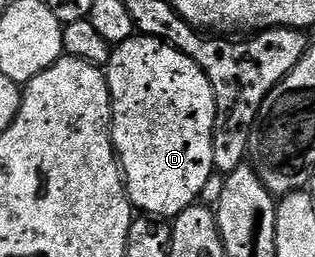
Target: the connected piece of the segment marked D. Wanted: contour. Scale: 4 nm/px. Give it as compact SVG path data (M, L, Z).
M135 34L111 51L104 71L114 115L110 133L131 204L139 213L151 218L179 216L199 199L204 184L216 172L212 158L216 98L204 70L166 41Z

